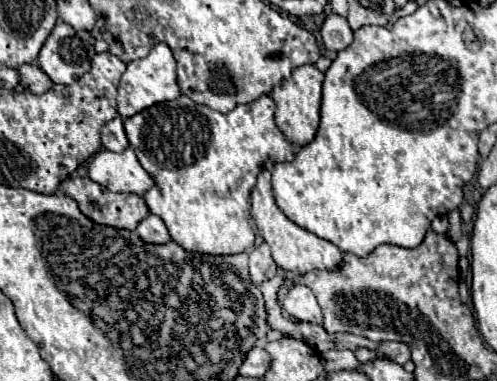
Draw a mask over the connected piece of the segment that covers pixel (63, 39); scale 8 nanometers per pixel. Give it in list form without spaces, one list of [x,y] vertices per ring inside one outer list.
[[[58,21],[38,55],[38,67],[52,83],[72,85],[90,69],[90,55],[84,41],[70,25]]]

